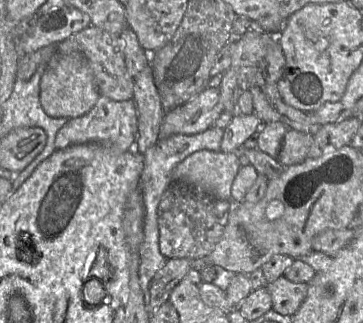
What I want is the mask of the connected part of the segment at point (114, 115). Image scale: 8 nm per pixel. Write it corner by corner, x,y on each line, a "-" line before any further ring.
100,95
94,107
80,117
71,118
57,132
55,148
65,149
72,145
98,143
119,151
134,149
137,136
137,111
133,100
114,101

